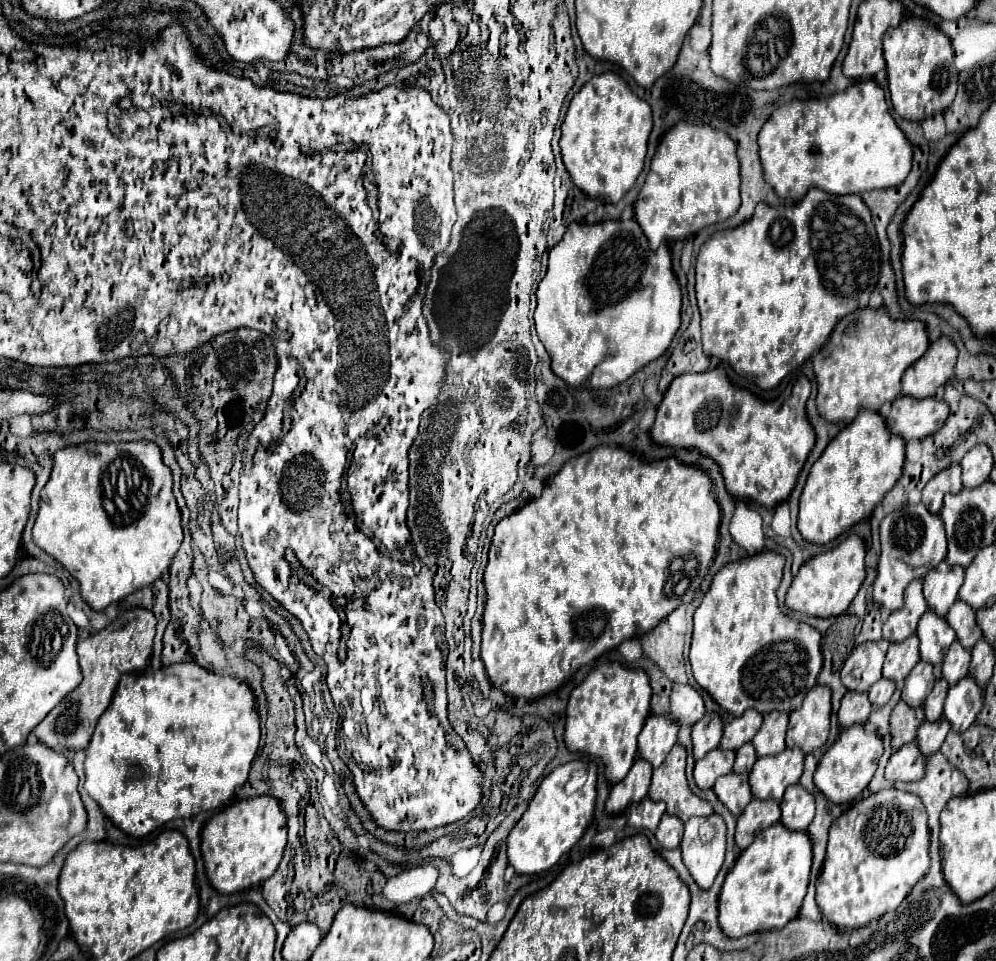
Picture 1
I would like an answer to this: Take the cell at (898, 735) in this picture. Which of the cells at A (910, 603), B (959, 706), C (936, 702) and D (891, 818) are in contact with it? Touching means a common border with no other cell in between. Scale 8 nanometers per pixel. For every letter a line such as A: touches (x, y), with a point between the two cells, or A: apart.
A: apart
B: apart
C: touches (924, 712)
D: apart

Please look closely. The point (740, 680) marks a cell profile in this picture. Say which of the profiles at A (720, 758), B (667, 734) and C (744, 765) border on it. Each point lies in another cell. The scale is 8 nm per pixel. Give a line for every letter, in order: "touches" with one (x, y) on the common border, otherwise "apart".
A: apart
B: apart
C: apart

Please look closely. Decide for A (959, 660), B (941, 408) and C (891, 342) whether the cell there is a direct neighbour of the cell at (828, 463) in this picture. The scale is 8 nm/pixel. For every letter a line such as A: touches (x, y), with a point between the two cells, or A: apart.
A: apart
B: touches (891, 431)
C: touches (858, 413)

